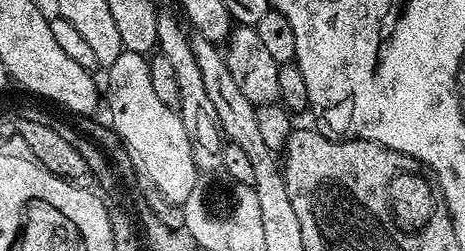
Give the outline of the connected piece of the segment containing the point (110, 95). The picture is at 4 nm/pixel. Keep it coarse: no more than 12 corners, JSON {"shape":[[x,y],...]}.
{"shape":[[143,54],[105,70],[104,105],[149,184],[182,205],[199,184],[188,131]]}

